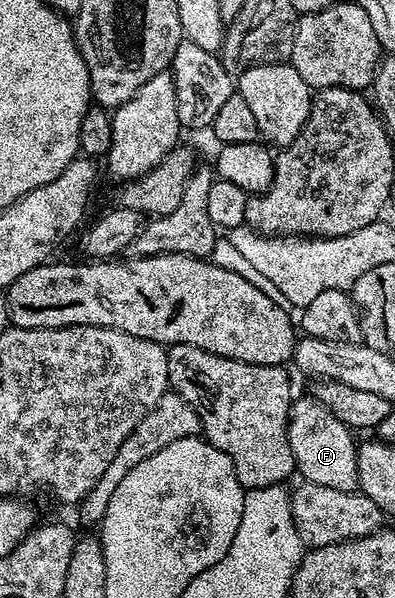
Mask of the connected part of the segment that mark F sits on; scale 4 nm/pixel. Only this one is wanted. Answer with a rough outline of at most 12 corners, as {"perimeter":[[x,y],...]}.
{"perimeter":[[317,398],[290,406],[288,442],[307,484],[358,488],[355,433]]}

